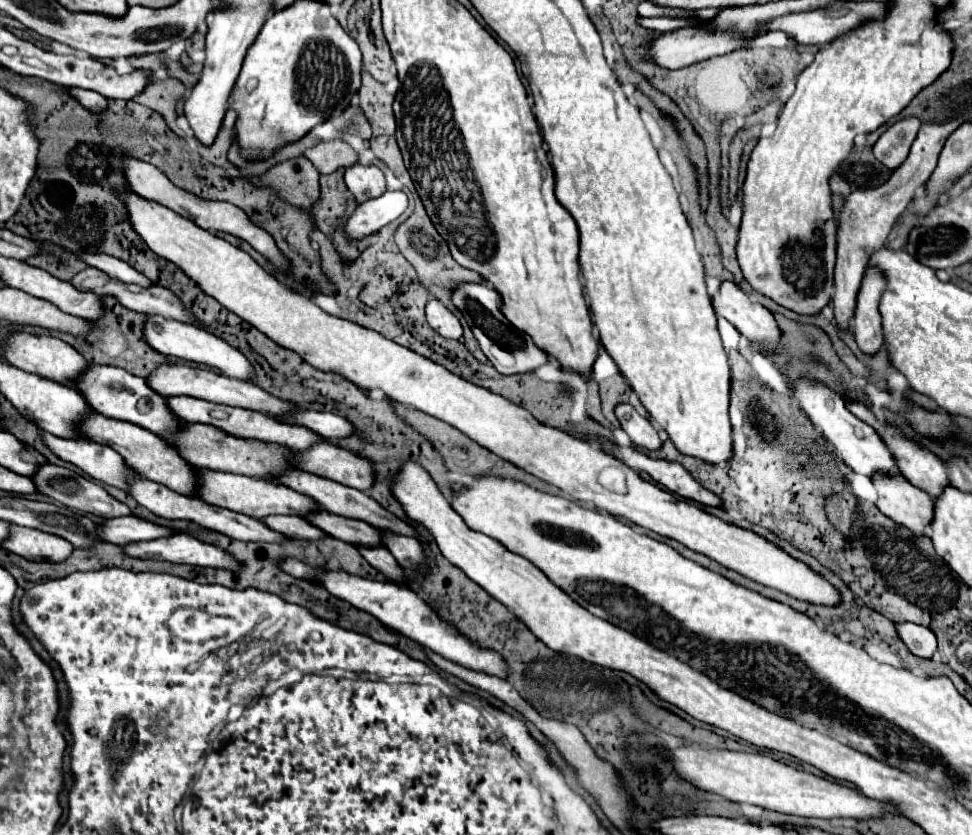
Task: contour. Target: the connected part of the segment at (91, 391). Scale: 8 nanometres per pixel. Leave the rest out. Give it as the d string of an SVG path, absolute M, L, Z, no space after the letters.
M90 363L74 381L70 381L70 385L84 395L86 403L94 411L100 411L102 415L108 415L112 419L134 423L156 435L168 435L168 431L176 431L176 427L180 425L180 421L176 421L176 419L172 419L172 415L168 415L168 407L164 407L164 397L156 395L144 383L144 379L140 379L120 367Z

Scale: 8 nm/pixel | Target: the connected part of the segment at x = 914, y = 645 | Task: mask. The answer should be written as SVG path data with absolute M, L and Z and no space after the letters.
M902 623L898 625L898 633L900 633L900 639L906 643L906 647L910 649L910 653L922 659L932 659L936 651L936 635L932 635L928 627L920 627L914 623Z

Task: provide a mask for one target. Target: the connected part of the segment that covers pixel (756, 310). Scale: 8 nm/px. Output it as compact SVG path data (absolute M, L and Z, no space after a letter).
M724 281L712 297L712 303L716 313L734 323L734 327L750 341L758 341L764 349L774 349L780 343L774 315L760 303L752 303L736 283Z

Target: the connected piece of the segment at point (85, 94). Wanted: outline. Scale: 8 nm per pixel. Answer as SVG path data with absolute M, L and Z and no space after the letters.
M68 89L74 97L76 97L76 101L82 101L82 107L84 109L88 109L90 113L102 113L102 111L106 111L108 109L108 99L106 97L102 97L102 95L98 95L96 91L86 91L86 89Z

